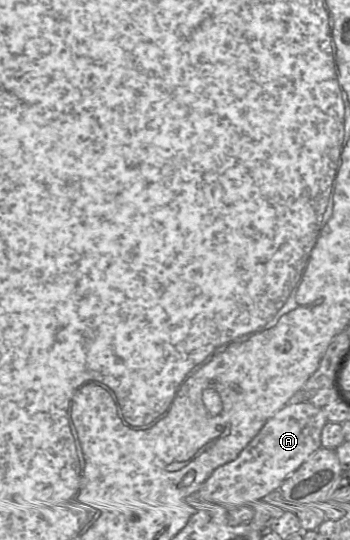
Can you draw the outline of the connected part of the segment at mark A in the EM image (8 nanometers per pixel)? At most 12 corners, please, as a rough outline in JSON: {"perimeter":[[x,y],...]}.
{"perimeter":[[288,403],[191,496],[246,506],[321,448],[327,422]]}

